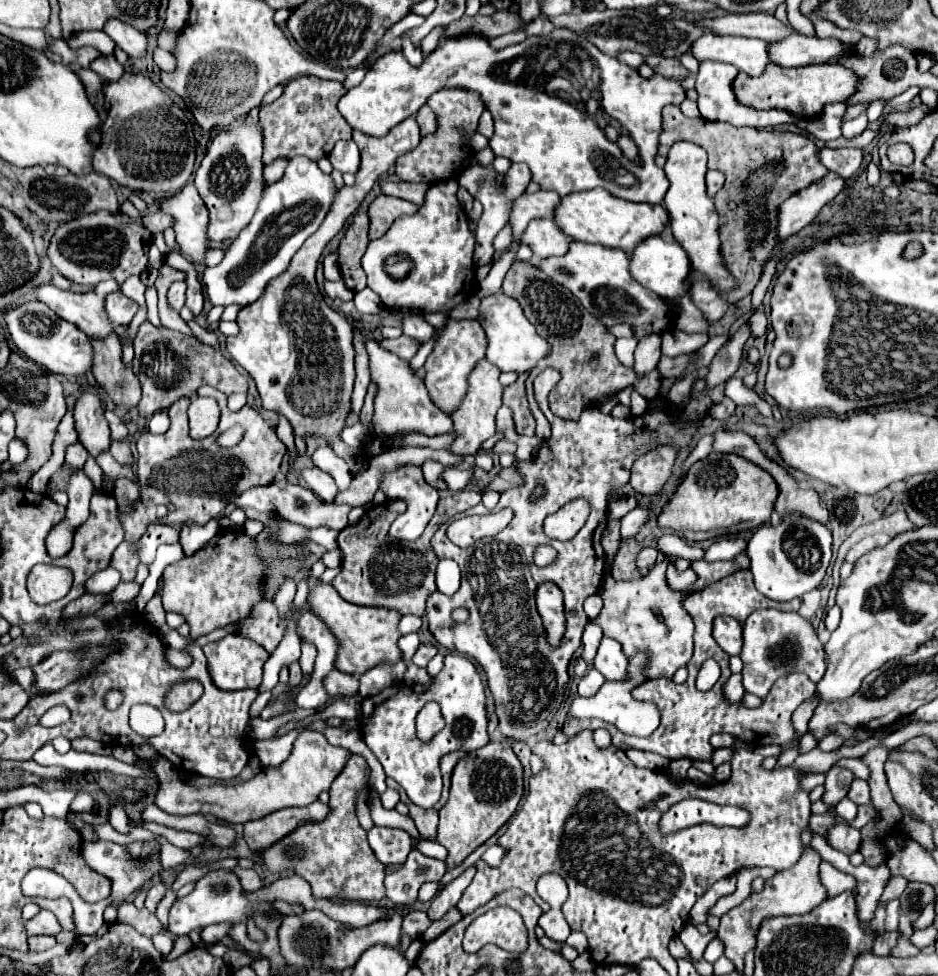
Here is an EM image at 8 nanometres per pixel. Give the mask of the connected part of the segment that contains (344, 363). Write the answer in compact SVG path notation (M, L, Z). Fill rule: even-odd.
M407 118L383 138L365 136L363 132L355 130L353 140L361 150L361 164L355 172L355 184L341 188L327 218L293 256L289 270L283 276L271 280L265 294L255 304L239 310L239 334L227 336L227 352L255 380L263 408L279 412L291 422L295 446L305 446L305 438L301 434L323 436L335 454L341 456L355 474L361 468L361 456L357 456L341 440L345 420L351 412L355 380L353 328L343 314L331 310L325 304L317 290L315 268L323 248L343 230L345 222L357 212L359 204L369 194L379 176L389 170L401 154L417 148L421 136L415 118Z

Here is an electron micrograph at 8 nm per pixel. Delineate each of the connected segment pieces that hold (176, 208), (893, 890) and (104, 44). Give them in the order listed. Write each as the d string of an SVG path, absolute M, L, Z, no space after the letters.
M193 184L181 188L175 196L163 200L161 210L175 218L175 234L181 252L191 258L193 264L205 264L205 254L211 250L207 224L209 224L209 210L201 200L199 192Z
M893 876L893 878L889 880L889 884L885 886L885 892L883 892L883 896L881 896L881 902L883 902L883 906L887 906L887 902L889 902L889 900L895 900L895 898L899 898L899 896L901 896L901 892L905 890L905 886L907 886L907 880L905 880L903 876Z
M99 30L99 32L81 32L81 36L73 36L73 40L69 40L69 46L71 48L93 46L93 48L101 50L103 54L113 54L113 50L115 50L113 40L109 40L103 30Z

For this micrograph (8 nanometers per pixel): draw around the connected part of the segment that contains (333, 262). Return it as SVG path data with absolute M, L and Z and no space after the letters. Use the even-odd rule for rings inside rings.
M335 252L335 254L329 254L329 256L325 258L323 266L325 266L325 278L327 278L327 280L333 280L333 282L341 280L341 274L339 274L339 262L337 262L337 252Z

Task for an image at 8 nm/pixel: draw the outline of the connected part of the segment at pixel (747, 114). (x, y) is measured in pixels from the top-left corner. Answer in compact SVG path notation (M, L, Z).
M705 60L699 62L699 72L695 78L695 90L699 92L697 104L699 104L699 112L703 118L707 120L717 120L717 122L729 122L733 126L755 126L755 128L771 128L777 124L793 124L797 118L785 110L769 110L769 112L761 112L761 110L751 110L743 104L737 102L735 94L733 94L733 78L737 76L737 68L733 68L731 64L721 64L715 60Z

